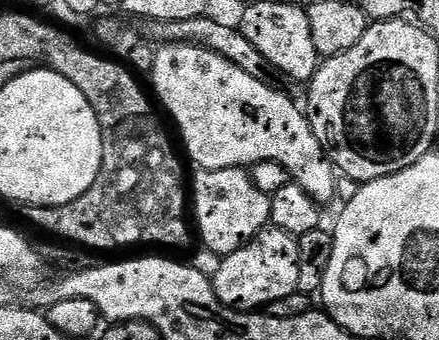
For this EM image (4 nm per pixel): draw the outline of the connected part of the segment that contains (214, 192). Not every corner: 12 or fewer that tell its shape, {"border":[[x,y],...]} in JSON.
{"border":[[247,168],[199,170],[206,251],[228,256],[268,227]]}

